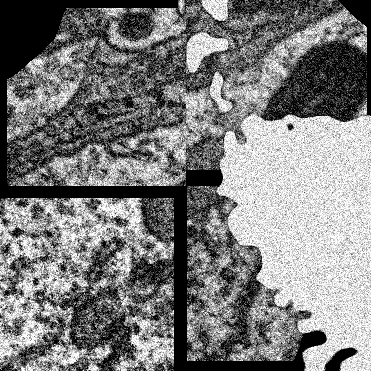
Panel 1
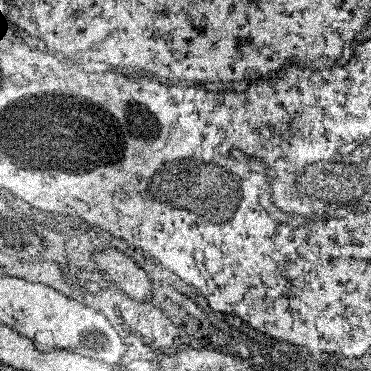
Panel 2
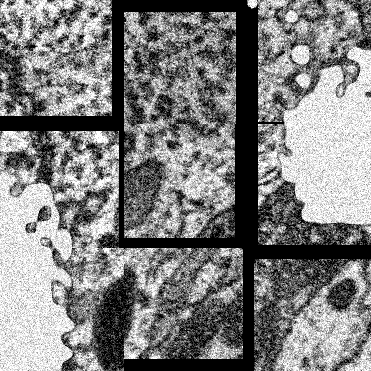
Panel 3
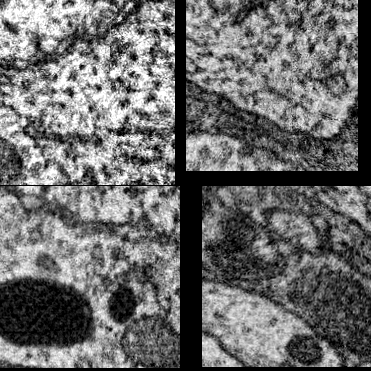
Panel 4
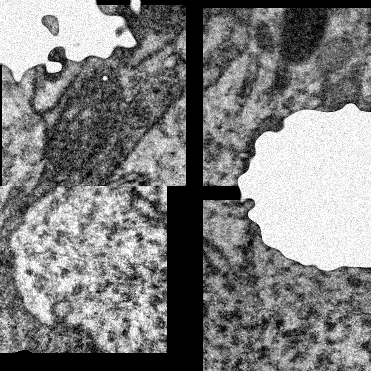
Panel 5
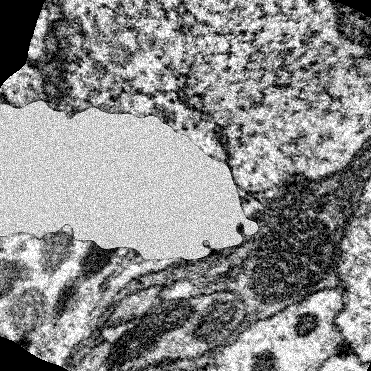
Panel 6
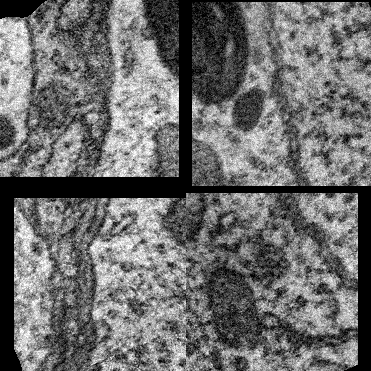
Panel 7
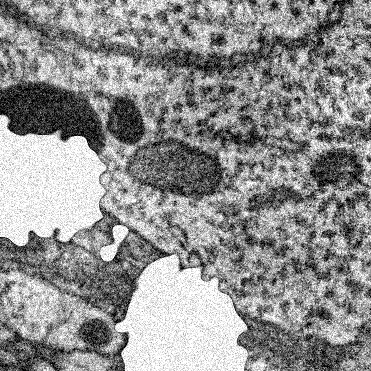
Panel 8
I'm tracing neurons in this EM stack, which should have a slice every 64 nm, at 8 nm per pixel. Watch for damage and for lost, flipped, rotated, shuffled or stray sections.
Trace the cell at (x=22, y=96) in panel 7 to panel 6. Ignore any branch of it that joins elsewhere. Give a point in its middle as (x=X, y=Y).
(x=291, y=348)

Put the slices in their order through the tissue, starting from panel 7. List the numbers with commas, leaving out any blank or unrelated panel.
7, 2, 1, 8, 4, 3, 5, 6

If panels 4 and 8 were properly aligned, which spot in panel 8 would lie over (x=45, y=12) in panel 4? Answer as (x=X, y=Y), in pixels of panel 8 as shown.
(x=247, y=2)

